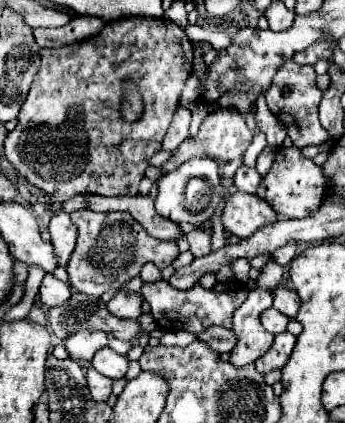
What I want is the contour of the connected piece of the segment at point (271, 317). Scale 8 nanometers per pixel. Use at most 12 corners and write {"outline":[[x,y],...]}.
{"outline":[[276,308],[260,314],[264,330],[280,334],[286,330],[288,318]]}

